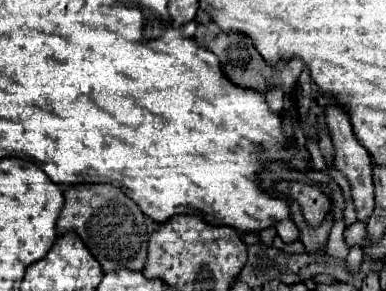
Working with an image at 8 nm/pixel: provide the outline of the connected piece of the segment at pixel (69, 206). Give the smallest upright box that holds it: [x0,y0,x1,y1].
[56,184,148,272]

